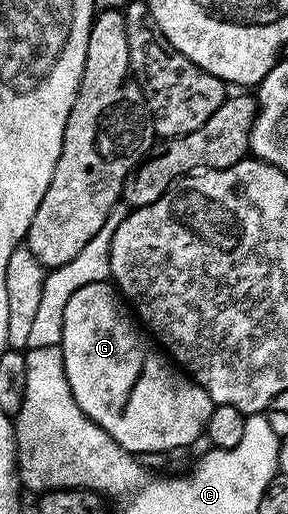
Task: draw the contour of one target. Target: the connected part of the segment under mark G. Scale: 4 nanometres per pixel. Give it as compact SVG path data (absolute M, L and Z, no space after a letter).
M111 281L91 282L70 296L62 320L59 348L64 357L66 380L78 408L129 454L162 452L180 446L188 448L199 434L201 437L207 431L214 405L212 398L183 370L162 356Z

